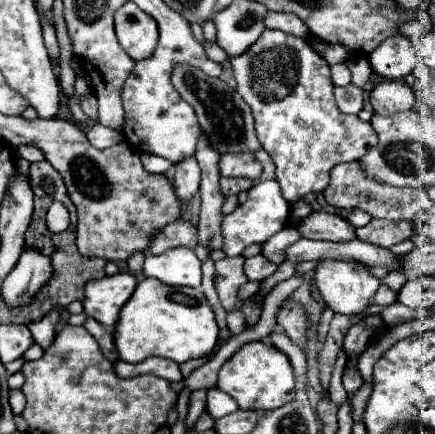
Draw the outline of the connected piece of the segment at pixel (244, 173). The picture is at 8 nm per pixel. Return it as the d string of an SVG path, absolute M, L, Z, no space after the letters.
M223 153L219 159L219 175L221 177L247 177L257 179L263 167L255 159L255 153Z

